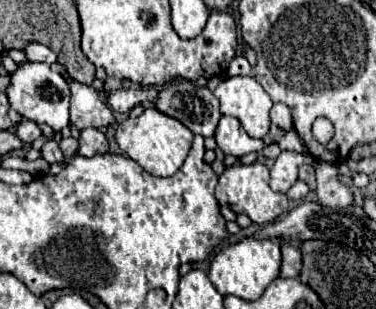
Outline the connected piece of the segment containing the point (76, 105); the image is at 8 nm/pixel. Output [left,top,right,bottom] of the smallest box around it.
[51,63,114,129]

